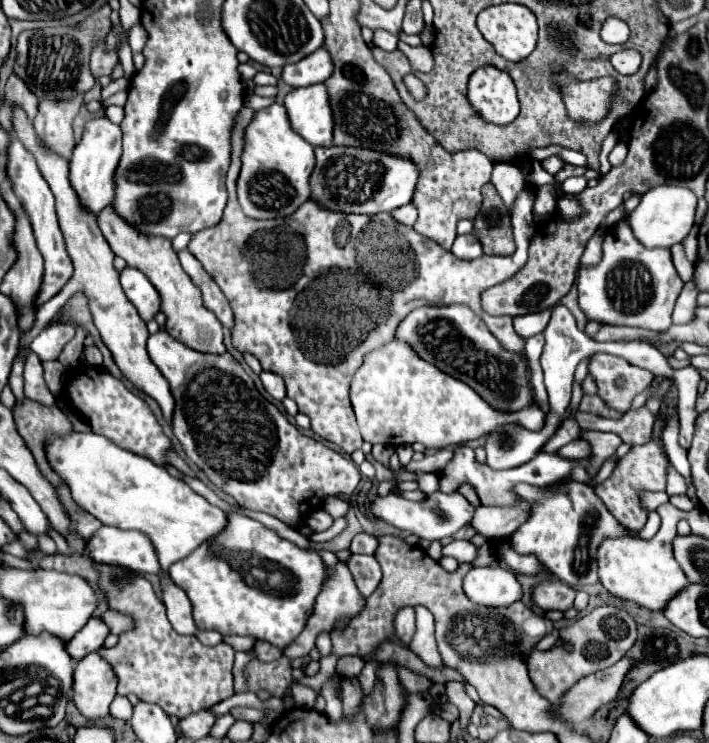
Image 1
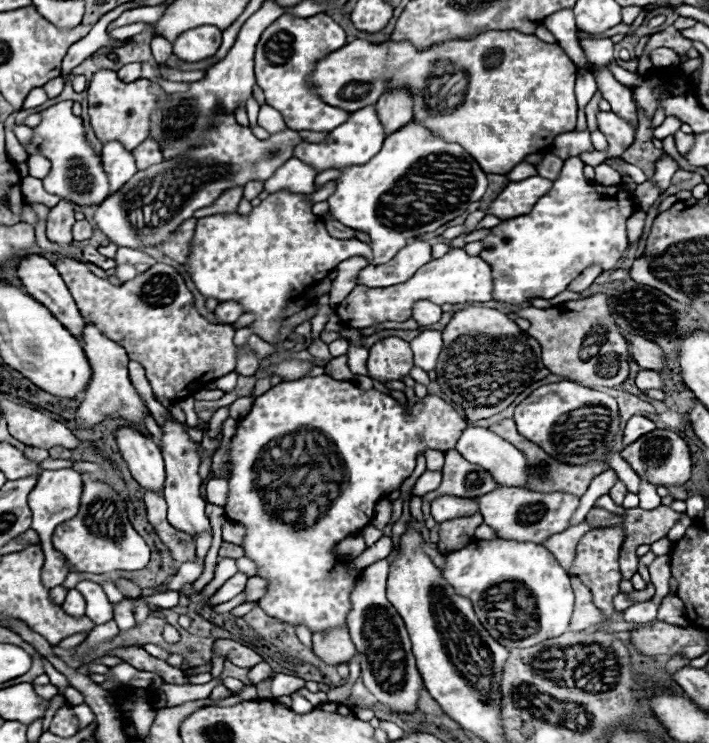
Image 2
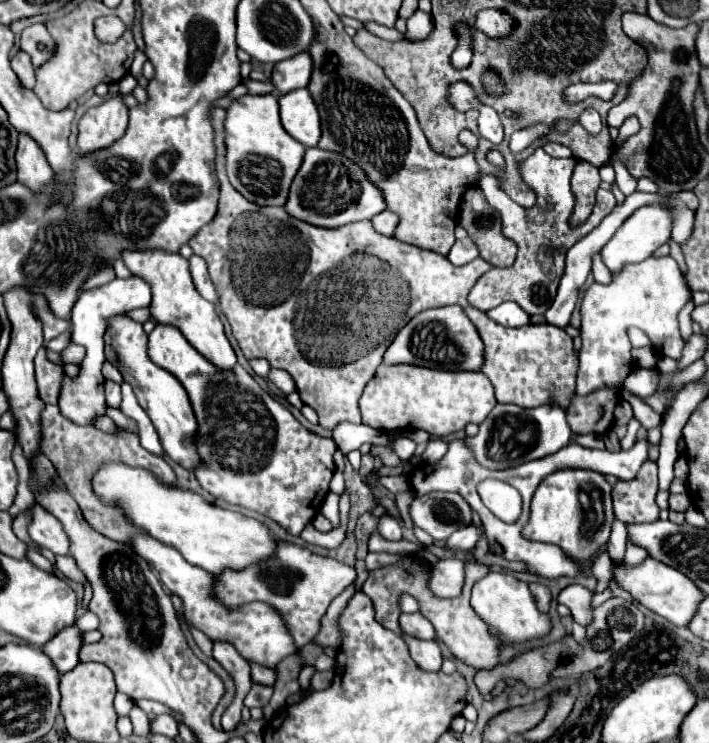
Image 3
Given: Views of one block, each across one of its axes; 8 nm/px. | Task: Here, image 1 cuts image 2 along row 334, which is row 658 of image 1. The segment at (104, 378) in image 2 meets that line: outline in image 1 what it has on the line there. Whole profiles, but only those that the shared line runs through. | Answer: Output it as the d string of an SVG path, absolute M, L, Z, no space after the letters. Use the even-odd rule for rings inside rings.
M100 652L84 656L74 670L74 704L90 720L108 714L108 706L116 696L118 678Z

